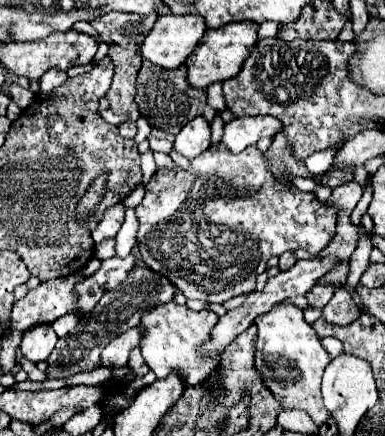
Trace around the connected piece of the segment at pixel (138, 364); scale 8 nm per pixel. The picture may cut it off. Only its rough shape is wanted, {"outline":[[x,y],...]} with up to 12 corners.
{"outline":[[140,348],[130,352],[130,368],[136,376],[146,374],[146,362],[142,360]]}

